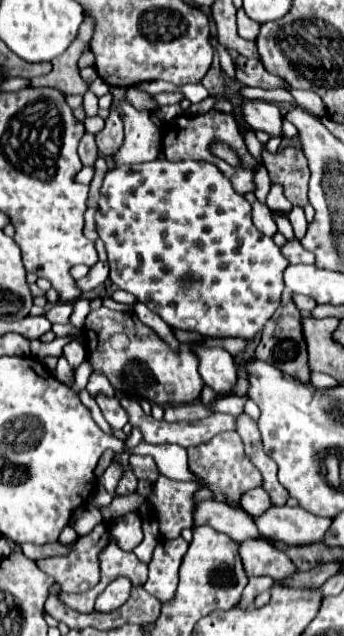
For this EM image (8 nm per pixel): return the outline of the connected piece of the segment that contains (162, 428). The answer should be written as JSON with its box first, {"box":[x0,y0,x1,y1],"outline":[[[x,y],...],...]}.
{"box":[120,396,236,448],"outline":[[[124,396],[120,404],[130,414],[130,424],[140,428],[144,440],[150,444],[178,444],[182,448],[190,448],[212,440],[220,432],[236,430],[236,416],[230,414],[210,414],[198,422],[168,424],[164,420],[154,420],[150,414],[144,414],[136,398]]]}

